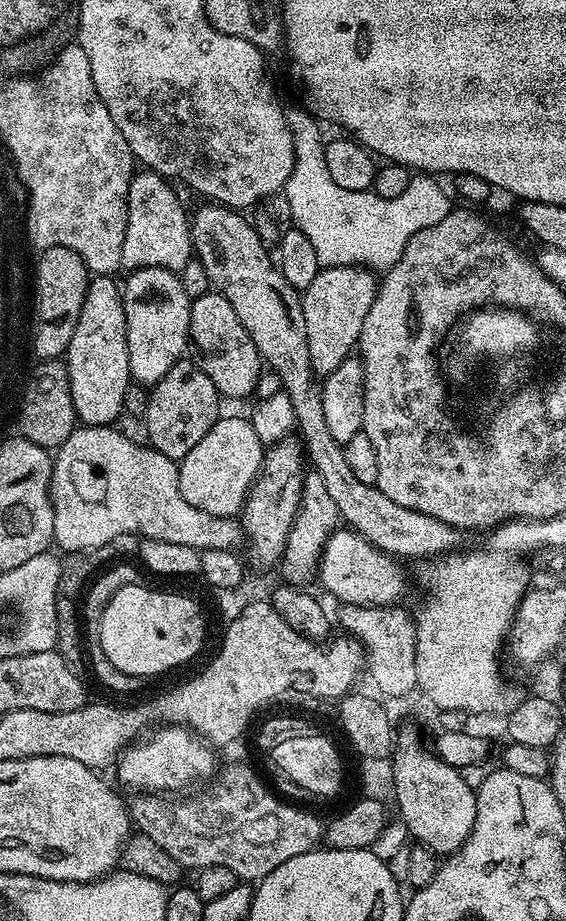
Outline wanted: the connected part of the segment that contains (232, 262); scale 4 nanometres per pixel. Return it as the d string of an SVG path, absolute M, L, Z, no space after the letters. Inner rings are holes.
M215 202L203 203L190 220L193 251L206 269L209 285L220 292L230 302L230 306L234 306L234 314L238 314L242 326L260 351L261 361L267 367L269 364L276 371L277 378L284 383L281 385L294 406L296 428L306 449L307 463L315 472L322 474L326 490L332 496L334 506L338 506L341 521L351 531L393 558L439 558L457 551L461 547L461 529L438 518L406 510L406 506L398 506L398 502L386 498L386 494L382 494L375 484L363 484L354 478L344 457L343 447L334 442L330 429L326 427L320 388L312 382L314 373L310 350L306 346L306 318L300 305L301 293L292 288L286 278L282 278L269 249L257 234L253 221L244 216L247 215Z

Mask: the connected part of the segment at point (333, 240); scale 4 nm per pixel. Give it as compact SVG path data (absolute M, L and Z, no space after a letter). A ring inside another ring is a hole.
M288 106L284 111L284 117L286 118L287 128L292 133L292 141L294 142L295 148L295 166L294 170L291 171L290 178L287 180L284 187L284 195L286 194L286 200L288 202L288 208L290 214L293 218L291 220L295 227L298 227L307 238L310 239L310 242L313 243L314 252L318 257L318 260L321 264L321 267L367 267L369 269L382 272L389 268L392 268L394 262L401 257L402 250L405 249L406 242L410 240L418 232L418 230L424 230L428 226L432 226L436 222L440 222L442 218L446 216L448 212L452 210L452 204L445 192L445 190L440 186L439 182L433 175L430 174L416 174L413 175L413 178L410 182L410 186L407 187L406 193L402 194L399 198L386 199L382 198L380 195L375 192L369 191L352 191L352 190L342 190L342 186L335 185L334 180L330 178L329 170L326 167L326 158L325 158L325 137L322 138L322 132L320 130L319 124L316 122L317 117L311 112L306 112L302 108L296 106Z

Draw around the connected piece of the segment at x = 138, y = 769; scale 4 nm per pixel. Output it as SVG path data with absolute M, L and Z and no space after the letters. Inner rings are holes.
M160 726L157 732L151 732L139 742L129 744L118 757L116 772L126 787L164 794L169 791L167 788L175 786L176 780L192 780L195 776L217 771L218 763L216 764L216 756L212 753L215 751L189 729L183 726Z

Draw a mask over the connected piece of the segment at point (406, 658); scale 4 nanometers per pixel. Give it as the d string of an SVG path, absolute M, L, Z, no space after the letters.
M343 605L339 610L338 620L341 626L347 631L345 632L347 635L350 635L353 639L357 639L363 644L365 648L365 659L366 662L366 670L368 674L371 674L372 680L375 686L382 692L380 693L383 697L388 696L406 696L410 693L413 693L417 686L419 685L419 680L417 678L417 664L416 664L416 652L417 652L417 638L416 638L416 626L411 613L409 614L403 609L402 606L367 606L367 605Z

